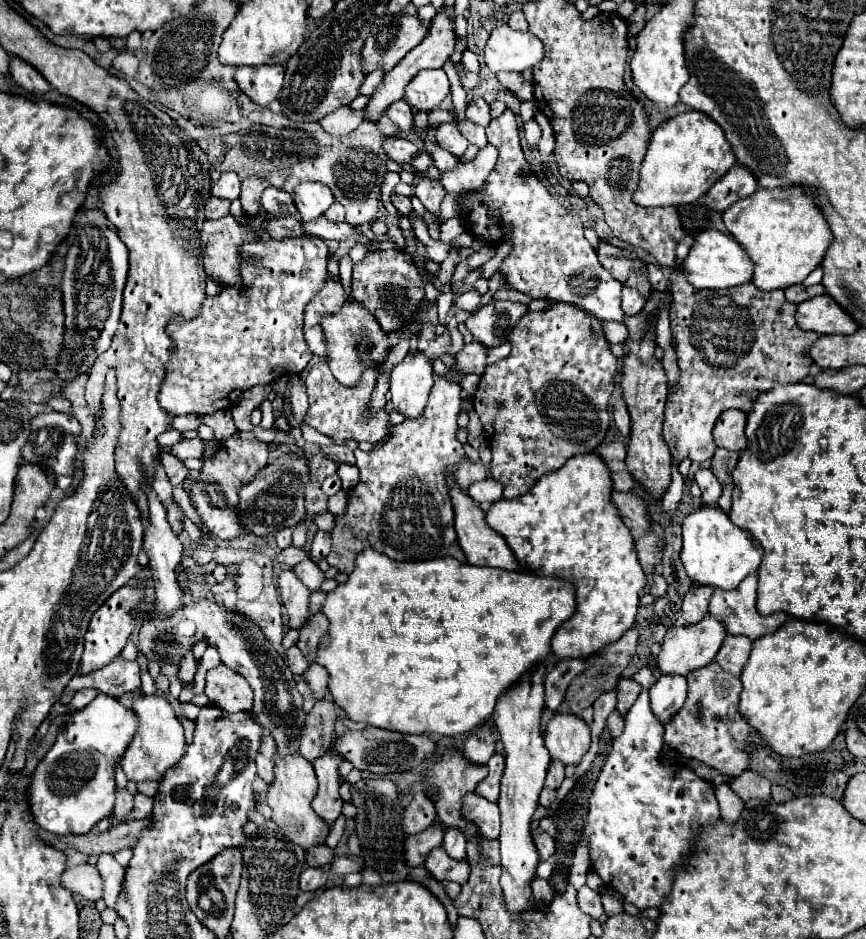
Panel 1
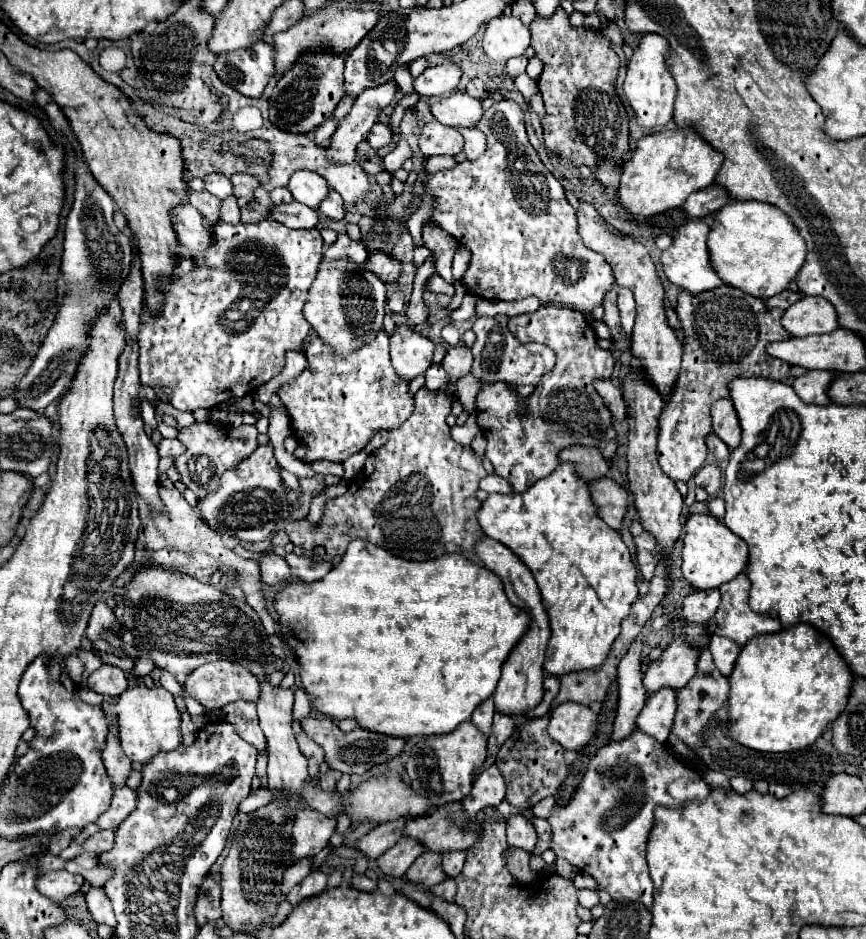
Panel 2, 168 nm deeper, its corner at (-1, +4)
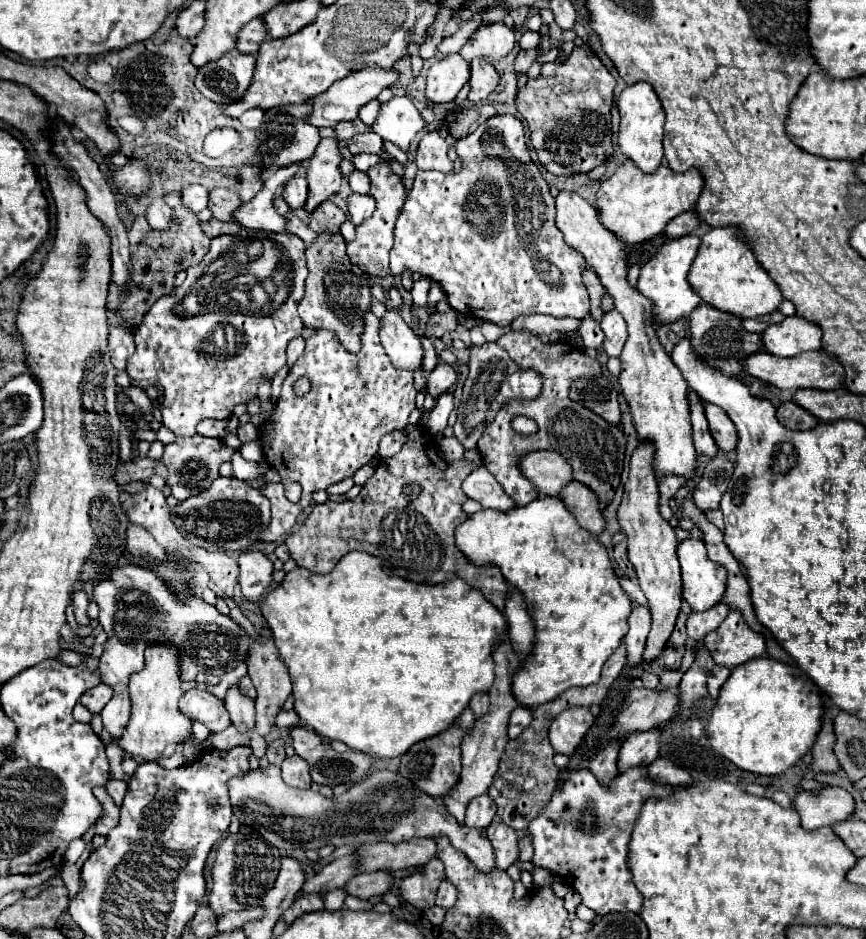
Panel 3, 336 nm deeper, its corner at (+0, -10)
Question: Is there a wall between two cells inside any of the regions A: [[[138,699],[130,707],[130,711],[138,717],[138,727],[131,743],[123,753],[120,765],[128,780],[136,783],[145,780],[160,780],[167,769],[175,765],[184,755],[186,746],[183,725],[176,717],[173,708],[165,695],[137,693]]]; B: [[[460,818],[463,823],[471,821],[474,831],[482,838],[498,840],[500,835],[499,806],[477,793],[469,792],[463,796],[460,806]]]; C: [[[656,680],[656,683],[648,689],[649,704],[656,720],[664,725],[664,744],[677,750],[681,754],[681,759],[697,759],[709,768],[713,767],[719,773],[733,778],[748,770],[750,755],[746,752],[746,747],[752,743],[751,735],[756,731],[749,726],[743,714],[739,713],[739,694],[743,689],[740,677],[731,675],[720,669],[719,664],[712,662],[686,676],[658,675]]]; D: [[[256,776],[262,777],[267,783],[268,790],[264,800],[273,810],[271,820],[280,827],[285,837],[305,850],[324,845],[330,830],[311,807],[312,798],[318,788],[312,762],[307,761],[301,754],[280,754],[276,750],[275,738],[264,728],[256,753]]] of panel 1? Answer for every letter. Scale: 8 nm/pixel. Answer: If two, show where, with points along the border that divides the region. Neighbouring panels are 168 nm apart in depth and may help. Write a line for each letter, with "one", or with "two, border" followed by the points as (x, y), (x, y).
A: one
B: one
C: two, border (686, 676), (687, 690), (683, 703), (664, 726)
D: two, border (276, 750), (272, 754), (273, 776), (270, 786)

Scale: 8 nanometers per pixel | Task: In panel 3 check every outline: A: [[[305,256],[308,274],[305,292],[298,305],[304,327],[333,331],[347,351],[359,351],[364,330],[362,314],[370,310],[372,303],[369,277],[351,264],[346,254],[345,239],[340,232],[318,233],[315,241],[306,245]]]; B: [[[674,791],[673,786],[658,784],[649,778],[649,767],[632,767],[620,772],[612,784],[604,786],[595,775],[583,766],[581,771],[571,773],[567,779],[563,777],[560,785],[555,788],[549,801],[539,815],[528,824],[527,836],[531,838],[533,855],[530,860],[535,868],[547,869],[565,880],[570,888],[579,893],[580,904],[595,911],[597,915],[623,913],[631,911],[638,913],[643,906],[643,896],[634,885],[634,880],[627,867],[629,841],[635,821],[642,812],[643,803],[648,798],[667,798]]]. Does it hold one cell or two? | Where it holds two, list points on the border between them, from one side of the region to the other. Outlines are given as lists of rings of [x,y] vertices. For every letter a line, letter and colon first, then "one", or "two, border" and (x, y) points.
A: one
B: one

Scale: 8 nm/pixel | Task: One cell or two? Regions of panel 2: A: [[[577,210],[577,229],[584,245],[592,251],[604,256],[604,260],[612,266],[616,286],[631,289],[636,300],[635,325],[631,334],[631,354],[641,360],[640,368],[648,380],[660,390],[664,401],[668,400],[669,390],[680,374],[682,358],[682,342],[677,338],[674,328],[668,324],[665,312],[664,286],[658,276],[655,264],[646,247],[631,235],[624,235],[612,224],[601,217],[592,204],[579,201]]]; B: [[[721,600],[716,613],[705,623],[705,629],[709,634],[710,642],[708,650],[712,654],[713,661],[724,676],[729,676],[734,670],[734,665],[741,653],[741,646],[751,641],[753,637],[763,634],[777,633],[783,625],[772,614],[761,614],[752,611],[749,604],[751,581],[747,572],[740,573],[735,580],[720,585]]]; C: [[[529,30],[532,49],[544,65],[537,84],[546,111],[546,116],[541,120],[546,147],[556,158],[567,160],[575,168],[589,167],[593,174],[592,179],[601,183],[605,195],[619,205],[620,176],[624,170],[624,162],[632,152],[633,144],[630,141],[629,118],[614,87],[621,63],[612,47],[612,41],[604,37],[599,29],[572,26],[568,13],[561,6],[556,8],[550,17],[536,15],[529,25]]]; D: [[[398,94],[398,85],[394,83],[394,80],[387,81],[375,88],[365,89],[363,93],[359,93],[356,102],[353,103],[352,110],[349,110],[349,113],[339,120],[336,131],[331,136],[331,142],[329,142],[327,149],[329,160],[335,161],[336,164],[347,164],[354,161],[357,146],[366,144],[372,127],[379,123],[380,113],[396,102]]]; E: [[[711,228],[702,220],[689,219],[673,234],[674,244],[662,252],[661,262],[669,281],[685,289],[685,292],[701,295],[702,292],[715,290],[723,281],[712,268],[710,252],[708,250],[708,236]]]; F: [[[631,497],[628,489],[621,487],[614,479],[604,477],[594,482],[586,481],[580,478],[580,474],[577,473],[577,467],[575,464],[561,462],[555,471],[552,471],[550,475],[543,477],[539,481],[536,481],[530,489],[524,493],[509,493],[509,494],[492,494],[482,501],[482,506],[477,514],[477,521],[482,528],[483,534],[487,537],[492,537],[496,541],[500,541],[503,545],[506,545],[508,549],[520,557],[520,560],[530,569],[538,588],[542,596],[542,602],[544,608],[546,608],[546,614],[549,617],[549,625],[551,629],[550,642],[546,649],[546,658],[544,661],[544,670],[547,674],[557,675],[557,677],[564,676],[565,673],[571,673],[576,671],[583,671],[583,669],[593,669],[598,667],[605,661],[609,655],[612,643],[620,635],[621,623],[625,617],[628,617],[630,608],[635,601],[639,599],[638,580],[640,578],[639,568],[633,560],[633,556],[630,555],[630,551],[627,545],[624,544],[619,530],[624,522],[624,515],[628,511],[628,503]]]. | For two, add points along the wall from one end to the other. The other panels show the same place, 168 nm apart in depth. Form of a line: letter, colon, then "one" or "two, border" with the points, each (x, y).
A: one
B: two, border (709, 636), (712, 634), (724, 636), (741, 645)
C: one
D: one
E: one
F: two, border (590, 482), (591, 499), (597, 514), (610, 527), (618, 530)

